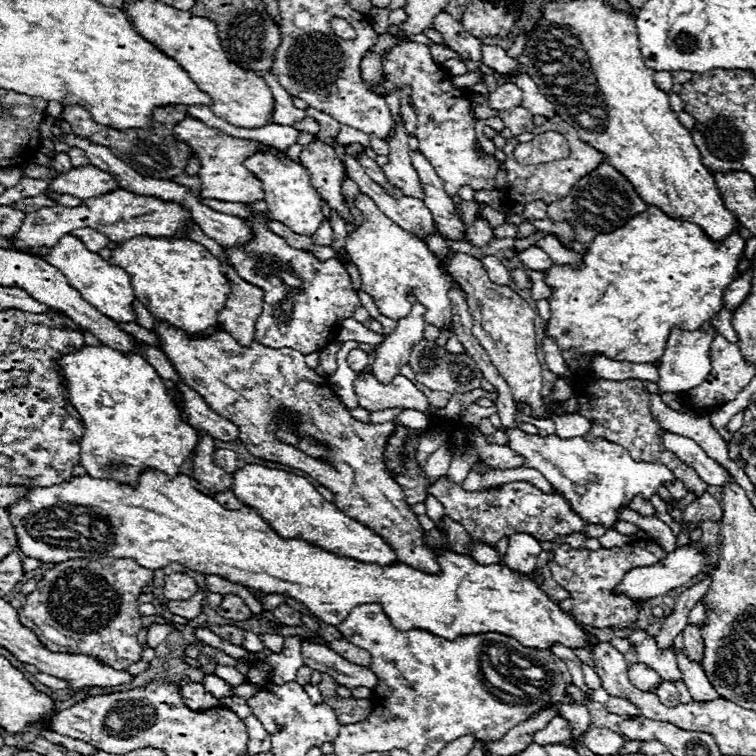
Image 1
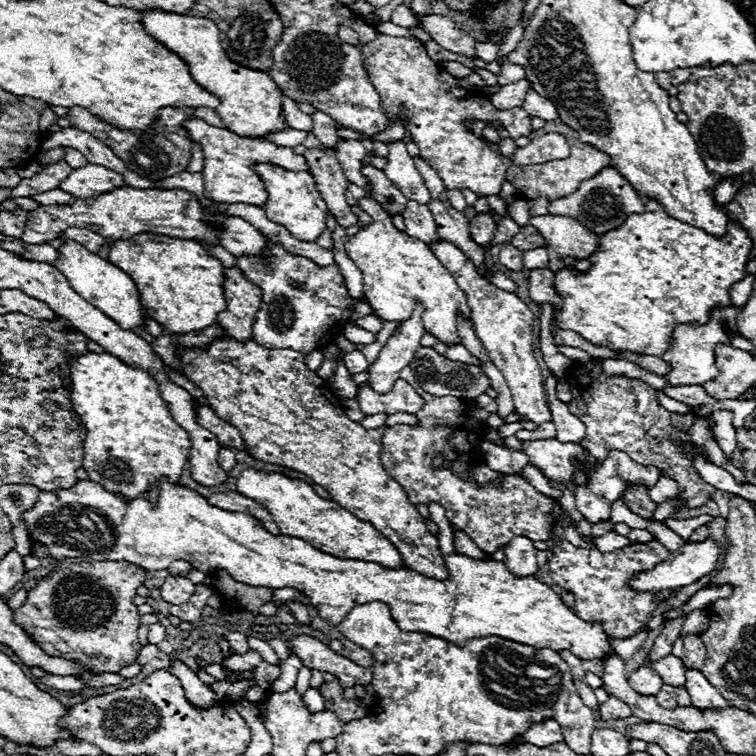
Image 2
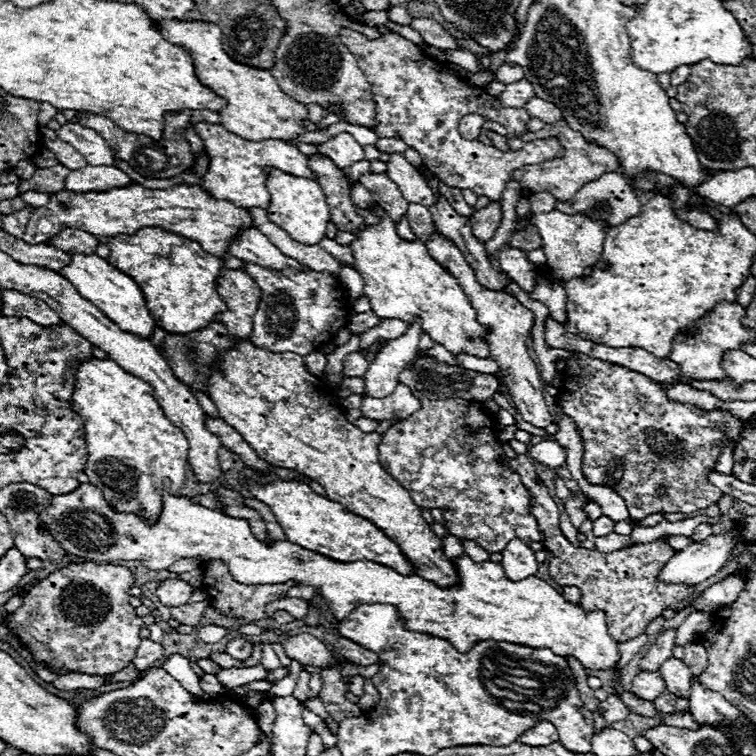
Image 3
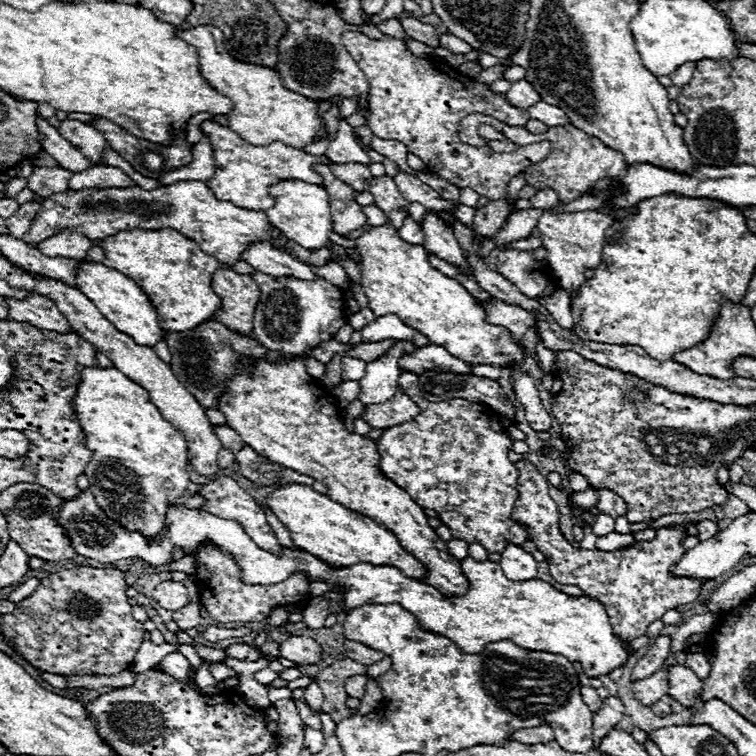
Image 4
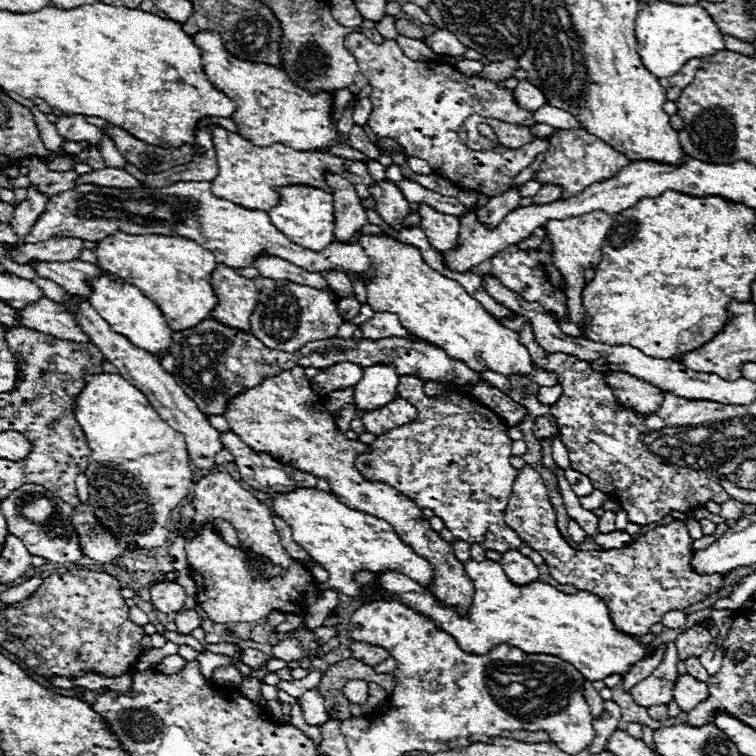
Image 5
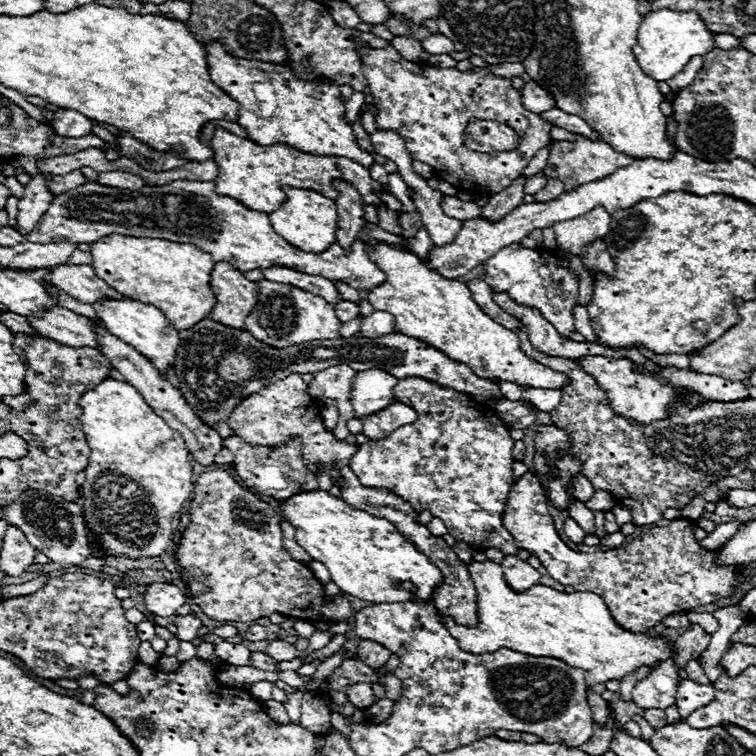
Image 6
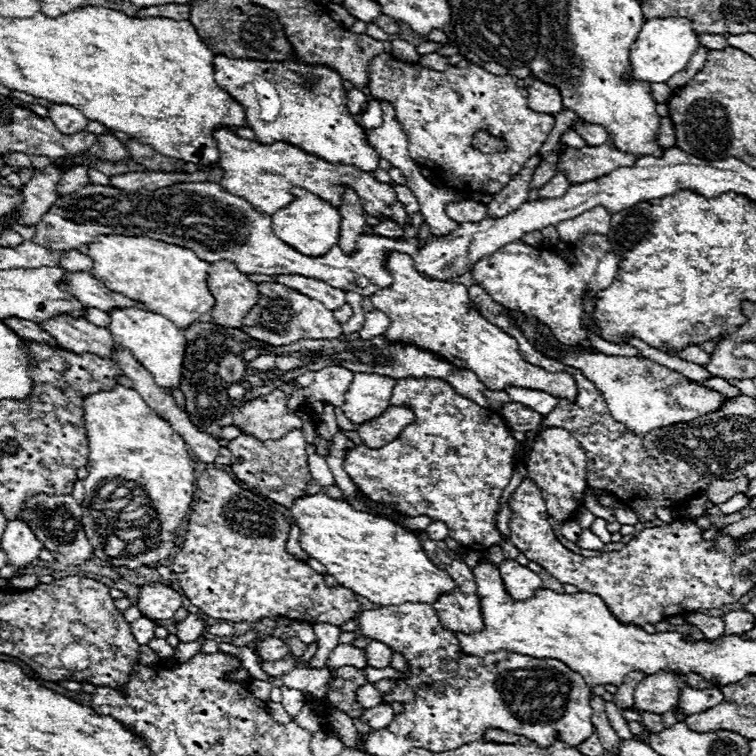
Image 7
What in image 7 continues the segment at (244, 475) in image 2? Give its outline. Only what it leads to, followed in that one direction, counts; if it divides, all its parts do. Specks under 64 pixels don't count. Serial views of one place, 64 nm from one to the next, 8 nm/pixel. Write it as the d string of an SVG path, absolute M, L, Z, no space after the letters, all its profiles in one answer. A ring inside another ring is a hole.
M310 494L296 498L290 506L290 518L300 528L300 546L310 558L322 562L336 582L354 594L380 604L398 606L402 602L438 600L442 592L450 592L454 582L428 560L418 538L394 524L392 520L354 510L344 500L334 500L326 494Z

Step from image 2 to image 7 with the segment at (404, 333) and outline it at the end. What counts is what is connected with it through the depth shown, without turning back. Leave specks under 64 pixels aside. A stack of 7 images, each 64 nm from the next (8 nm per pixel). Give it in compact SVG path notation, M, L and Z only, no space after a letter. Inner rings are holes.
M374 372L354 374L350 392L346 394L348 398L344 404L344 414L354 420L354 424L362 424L374 416L380 416L390 406L394 384L394 378Z

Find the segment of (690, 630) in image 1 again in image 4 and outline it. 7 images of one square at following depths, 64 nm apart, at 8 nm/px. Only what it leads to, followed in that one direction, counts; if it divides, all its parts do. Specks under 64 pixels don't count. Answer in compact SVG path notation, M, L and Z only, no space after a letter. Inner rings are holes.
M686 652L686 666L692 668L698 678L706 678L710 674L710 662L704 652Z

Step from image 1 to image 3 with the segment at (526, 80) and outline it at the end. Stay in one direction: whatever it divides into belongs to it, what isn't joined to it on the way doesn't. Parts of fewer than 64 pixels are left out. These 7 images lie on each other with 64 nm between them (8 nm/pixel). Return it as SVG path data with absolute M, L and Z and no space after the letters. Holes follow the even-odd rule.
M538 96L530 98L530 100L526 102L524 110L530 114L530 118L540 118L540 120L544 120L546 124L552 124L552 122L562 120L560 108L554 106L554 104L550 104L550 102L546 102L546 100L542 100L542 98L538 98Z

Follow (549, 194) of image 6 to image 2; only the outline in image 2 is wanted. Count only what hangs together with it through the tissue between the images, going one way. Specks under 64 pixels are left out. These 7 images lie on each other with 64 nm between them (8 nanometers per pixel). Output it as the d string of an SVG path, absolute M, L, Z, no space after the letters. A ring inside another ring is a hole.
M534 198L534 200L530 200L528 202L528 206L530 206L530 216L544 216L544 214L548 214L548 200L546 198Z

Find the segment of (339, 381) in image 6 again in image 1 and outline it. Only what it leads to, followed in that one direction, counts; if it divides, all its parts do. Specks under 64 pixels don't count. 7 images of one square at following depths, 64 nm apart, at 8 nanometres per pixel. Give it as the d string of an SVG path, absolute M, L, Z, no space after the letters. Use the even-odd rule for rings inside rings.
M354 348L348 352L348 366L354 370L354 372L360 372L368 366L368 354L362 352L360 348Z

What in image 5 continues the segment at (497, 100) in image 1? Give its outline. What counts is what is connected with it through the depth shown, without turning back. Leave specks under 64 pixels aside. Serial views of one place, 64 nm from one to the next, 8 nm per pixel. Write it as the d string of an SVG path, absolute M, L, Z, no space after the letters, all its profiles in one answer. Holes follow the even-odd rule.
M526 80L518 82L518 86L514 88L514 98L516 98L518 106L524 110L534 110L534 108L540 108L542 104L546 104L546 98L542 96L542 92Z

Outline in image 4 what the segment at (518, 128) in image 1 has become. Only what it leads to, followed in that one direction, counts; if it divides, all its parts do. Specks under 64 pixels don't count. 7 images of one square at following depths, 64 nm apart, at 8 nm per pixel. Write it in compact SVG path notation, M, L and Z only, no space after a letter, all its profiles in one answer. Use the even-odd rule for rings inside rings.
M344 32L342 34L342 44L348 48L348 52L354 56L354 60L358 62L358 66L362 68L362 72L368 78L368 84L370 84L370 100L368 100L370 102L370 118L368 118L368 126L370 126L372 134L378 136L378 138L398 140L398 142L406 144L408 152L420 156L426 162L428 172L448 180L450 184L454 184L458 188L472 188L474 192L478 192L480 196L486 196L490 200L500 200L500 198L506 196L508 182L518 172L522 172L530 164L538 164L540 160L544 160L550 154L552 144L548 140L536 142L536 144L528 144L524 148L518 148L512 154L494 152L488 146L470 146L470 144L464 144L458 138L456 128L458 128L458 122L464 116L472 114L472 112L498 118L500 122L504 122L508 126L524 126L530 116L528 116L526 110L514 108L514 106L506 104L506 96L504 94L490 92L490 88L486 84L472 82L468 76L458 74L449 64L447 69L446 63L443 63L443 67L440 68L438 60L414 56L406 48L404 40L392 38L392 36L384 36L382 40L370 40L368 36L364 36L360 32Z

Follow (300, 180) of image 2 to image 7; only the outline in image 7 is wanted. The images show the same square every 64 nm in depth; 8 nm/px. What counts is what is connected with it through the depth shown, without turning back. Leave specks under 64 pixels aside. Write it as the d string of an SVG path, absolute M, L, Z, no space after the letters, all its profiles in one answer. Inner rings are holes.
M292 188L294 200L286 206L280 208L278 212L272 214L272 226L274 234L280 240L286 240L292 248L298 248L298 252L306 252L306 256L324 256L334 244L338 244L338 228L340 228L340 214L338 210L324 202L322 198L302 190L302 188Z

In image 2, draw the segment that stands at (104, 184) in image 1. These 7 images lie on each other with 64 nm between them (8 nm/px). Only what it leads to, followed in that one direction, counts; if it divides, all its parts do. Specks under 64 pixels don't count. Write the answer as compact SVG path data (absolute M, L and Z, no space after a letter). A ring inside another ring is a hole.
M86 164L84 168L72 170L70 176L58 184L58 188L76 198L92 198L120 188L122 184L124 180L116 172L110 172L108 168L100 168L96 164Z

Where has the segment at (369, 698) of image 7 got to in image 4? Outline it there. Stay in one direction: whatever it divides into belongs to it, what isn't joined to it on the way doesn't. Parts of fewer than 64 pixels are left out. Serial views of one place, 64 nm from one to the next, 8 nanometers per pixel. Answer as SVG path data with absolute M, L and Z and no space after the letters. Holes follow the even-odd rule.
M352 676L352 678L348 678L348 682L346 682L346 692L348 692L348 696L362 698L362 696L364 696L366 680L368 680L366 676Z

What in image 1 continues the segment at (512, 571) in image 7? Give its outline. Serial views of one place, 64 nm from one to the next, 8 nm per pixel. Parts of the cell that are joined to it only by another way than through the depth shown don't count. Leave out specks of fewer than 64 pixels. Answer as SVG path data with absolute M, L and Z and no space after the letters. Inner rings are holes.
M516 532L508 540L504 564L516 572L530 574L536 570L536 558L540 552L542 552L542 546L534 536L526 532Z

